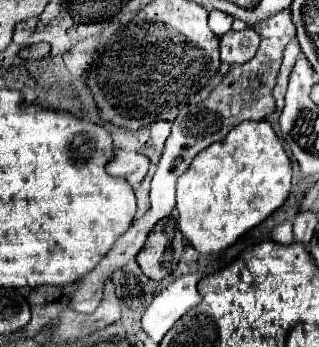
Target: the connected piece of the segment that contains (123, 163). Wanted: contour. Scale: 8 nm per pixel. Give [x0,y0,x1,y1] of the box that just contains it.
[107,150,149,184]

